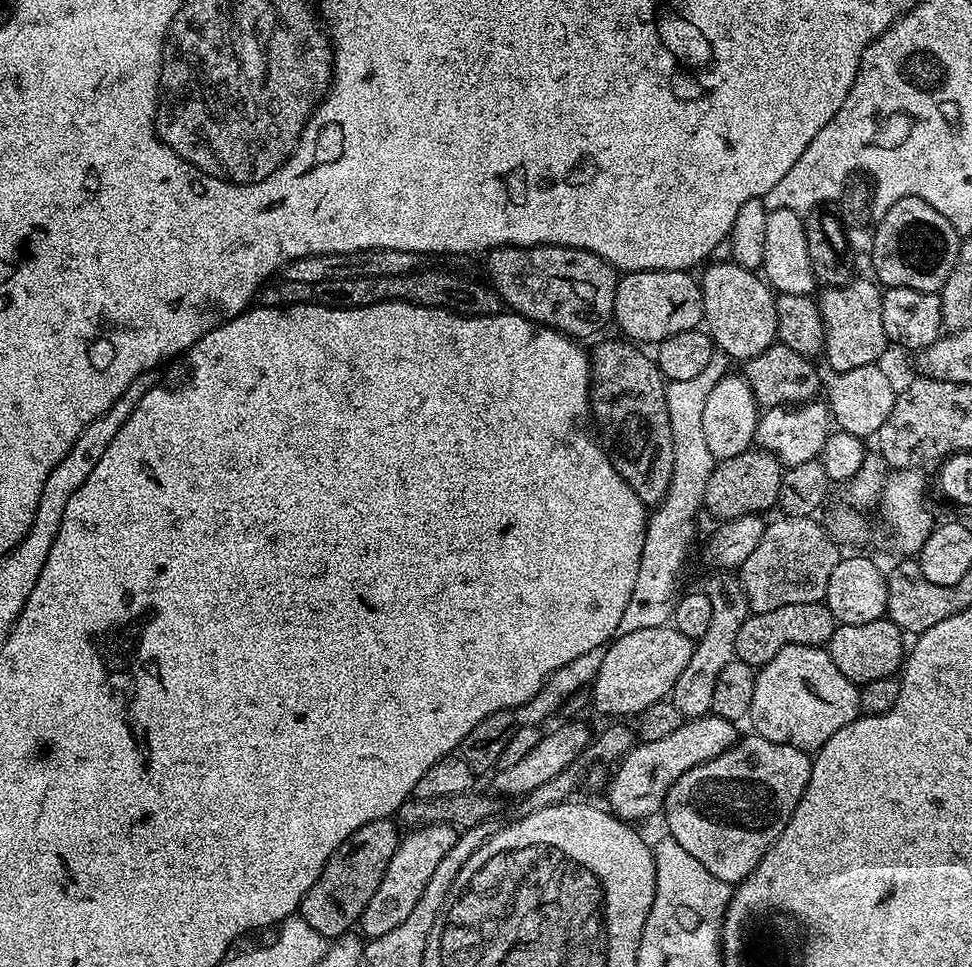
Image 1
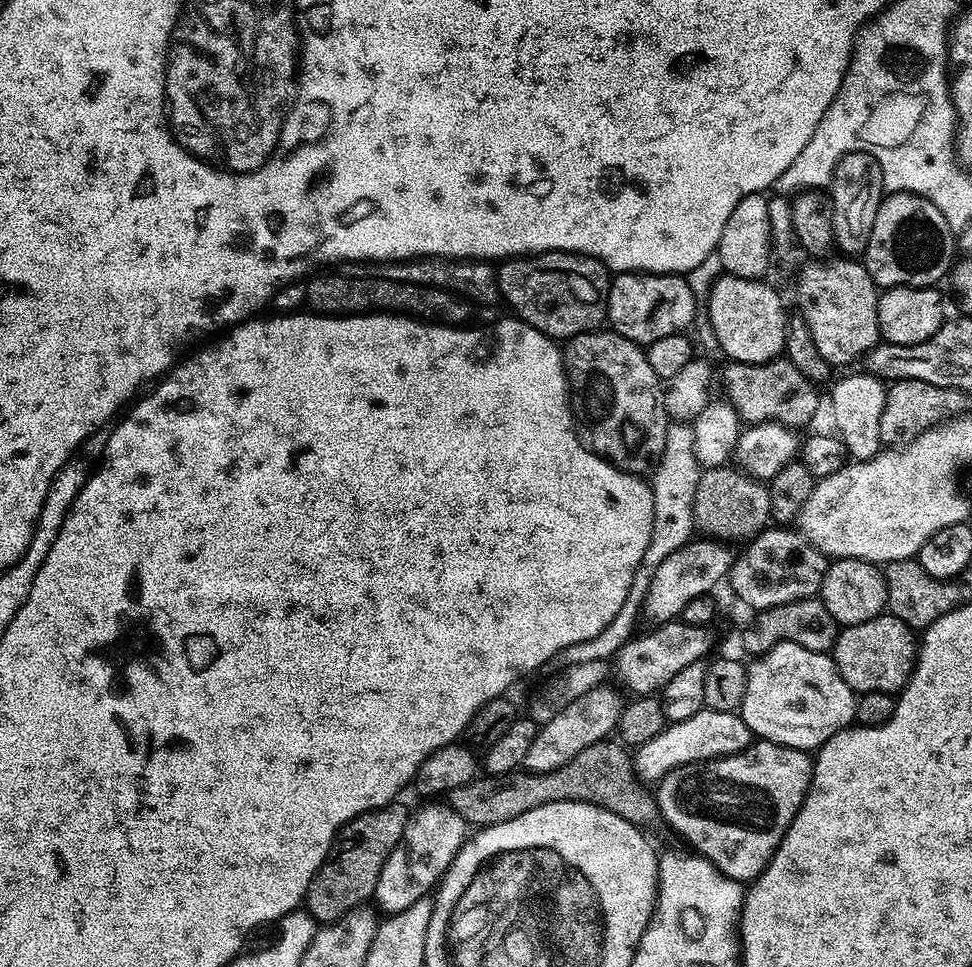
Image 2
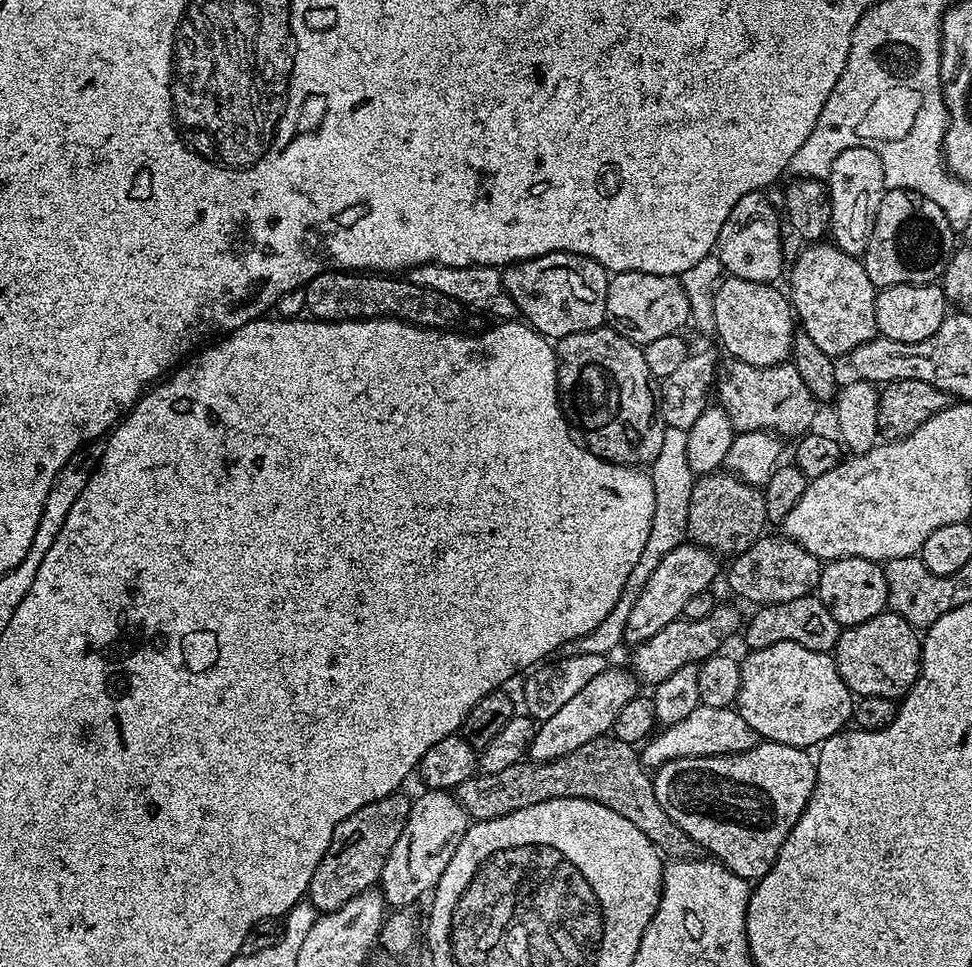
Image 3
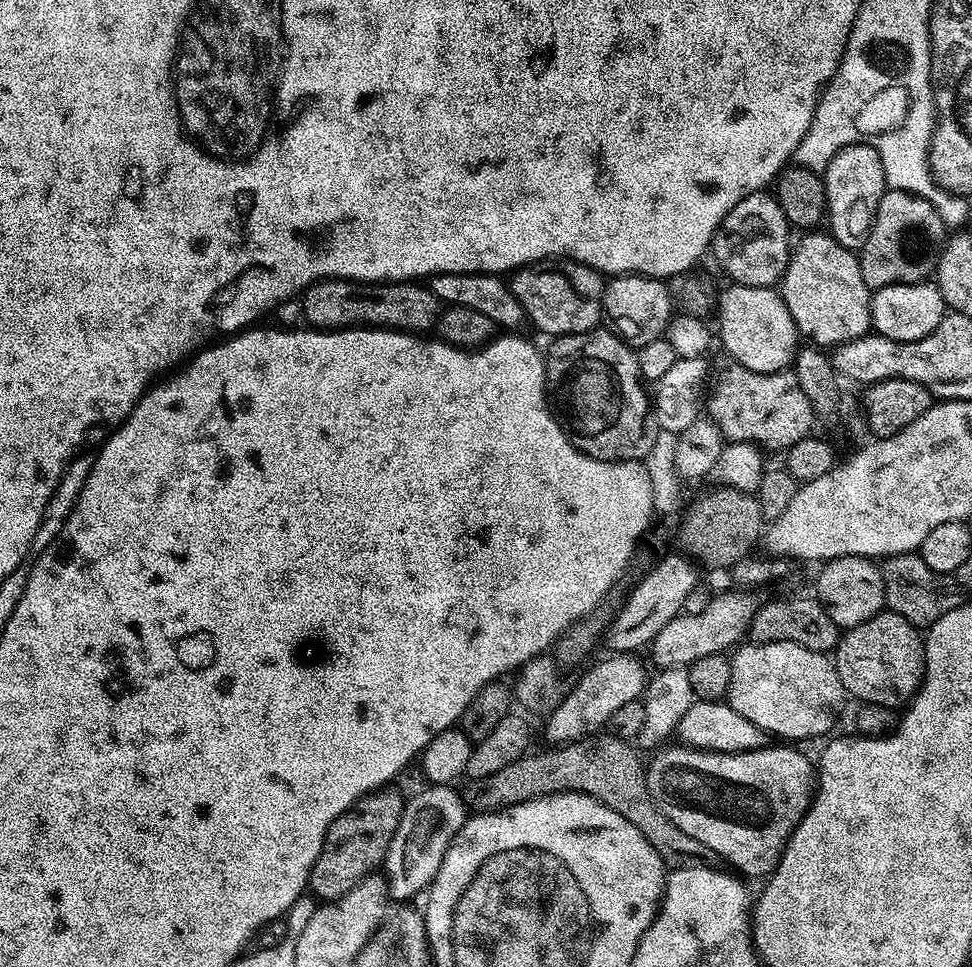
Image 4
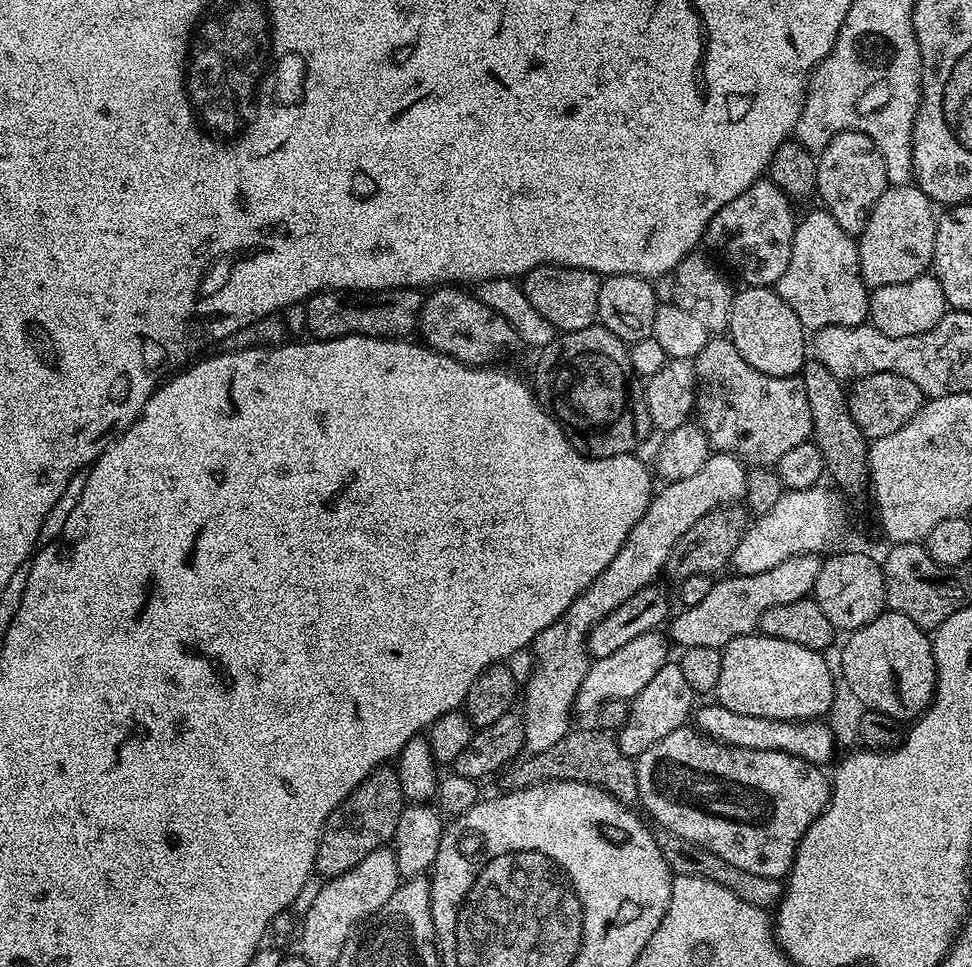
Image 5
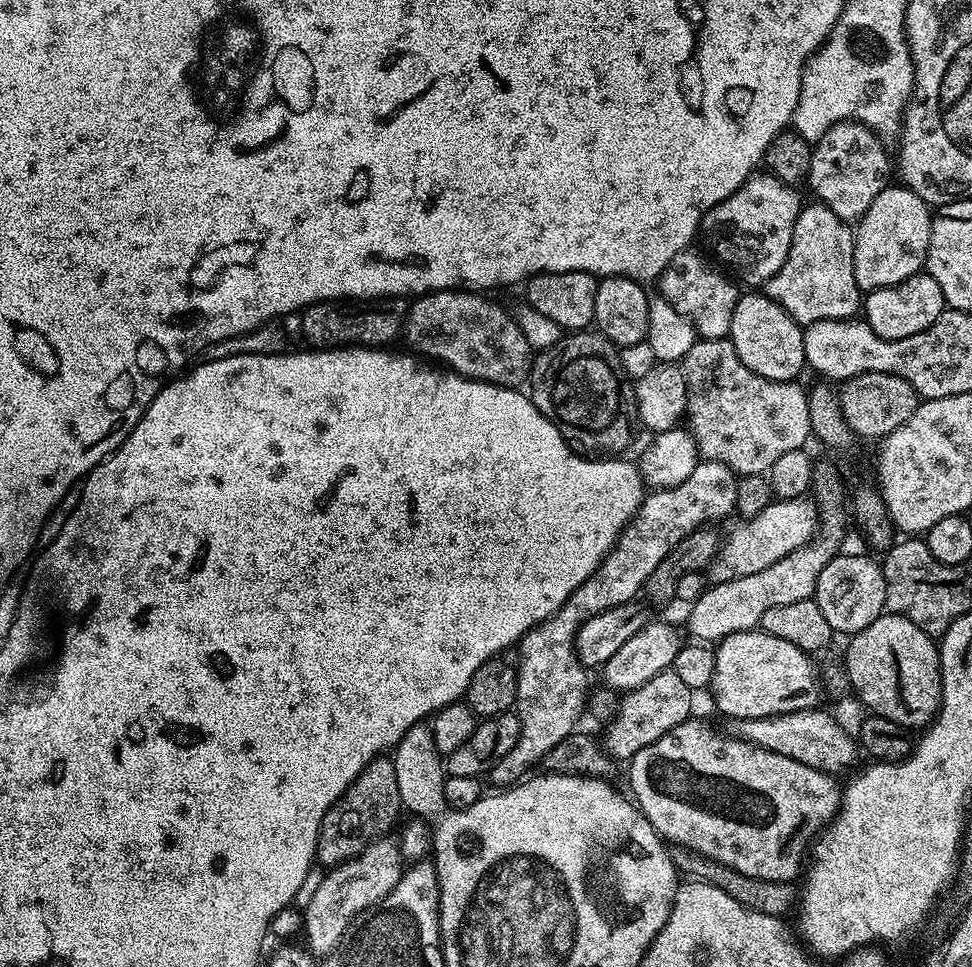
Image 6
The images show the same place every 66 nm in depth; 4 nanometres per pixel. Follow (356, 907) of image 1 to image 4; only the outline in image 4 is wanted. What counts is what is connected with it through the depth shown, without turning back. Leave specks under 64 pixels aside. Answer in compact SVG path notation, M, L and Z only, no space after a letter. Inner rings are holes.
M383 786L375 792L368 792L356 804L351 804L336 821L326 830L324 845L320 857L314 862L312 873L308 879L311 895L324 902L335 902L344 896L357 882L365 876L373 875L383 865L384 855L388 853L390 842L394 838L394 830L398 830L398 822L402 818L405 793L400 793L396 786Z

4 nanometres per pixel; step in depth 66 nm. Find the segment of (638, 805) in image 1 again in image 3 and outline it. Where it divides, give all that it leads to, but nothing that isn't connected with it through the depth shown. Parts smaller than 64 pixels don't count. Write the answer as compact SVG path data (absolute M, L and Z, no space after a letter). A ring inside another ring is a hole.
M700 703L697 708L690 710L690 714L686 714L686 718L682 718L682 722L667 725L660 731L639 749L640 762L645 769L655 770L674 758L738 754L750 750L758 743L756 731L749 726L746 718L742 718L742 714L735 707L719 708Z

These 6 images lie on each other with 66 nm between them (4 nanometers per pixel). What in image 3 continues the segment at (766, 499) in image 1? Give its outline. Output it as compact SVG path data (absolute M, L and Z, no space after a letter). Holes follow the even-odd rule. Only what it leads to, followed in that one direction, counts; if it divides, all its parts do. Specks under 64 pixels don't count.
M724 470L701 475L695 481L688 510L687 539L697 547L708 548L721 557L733 558L746 551L765 535L764 527L770 524L763 491L759 487L744 484Z

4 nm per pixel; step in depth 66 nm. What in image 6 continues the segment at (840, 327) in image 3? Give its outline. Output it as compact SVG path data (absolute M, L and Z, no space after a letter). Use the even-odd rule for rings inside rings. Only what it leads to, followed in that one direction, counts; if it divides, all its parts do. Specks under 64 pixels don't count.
M823 202L805 203L794 222L794 234L786 246L786 262L766 283L762 285L765 296L769 296L790 318L802 326L823 320L846 320L855 317L862 308L862 293L854 278L854 232L849 221L843 220Z

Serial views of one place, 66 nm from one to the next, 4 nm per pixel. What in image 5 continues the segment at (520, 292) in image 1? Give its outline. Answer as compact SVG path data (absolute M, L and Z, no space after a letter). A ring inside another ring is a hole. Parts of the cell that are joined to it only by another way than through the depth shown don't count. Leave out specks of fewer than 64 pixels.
M539 264L537 268L532 268L525 272L522 277L522 287L526 298L530 298L530 306L546 318L561 333L573 332L574 330L586 330L592 324L597 323L598 317L598 290L600 289L601 277L597 273L585 268L567 268L561 264Z

